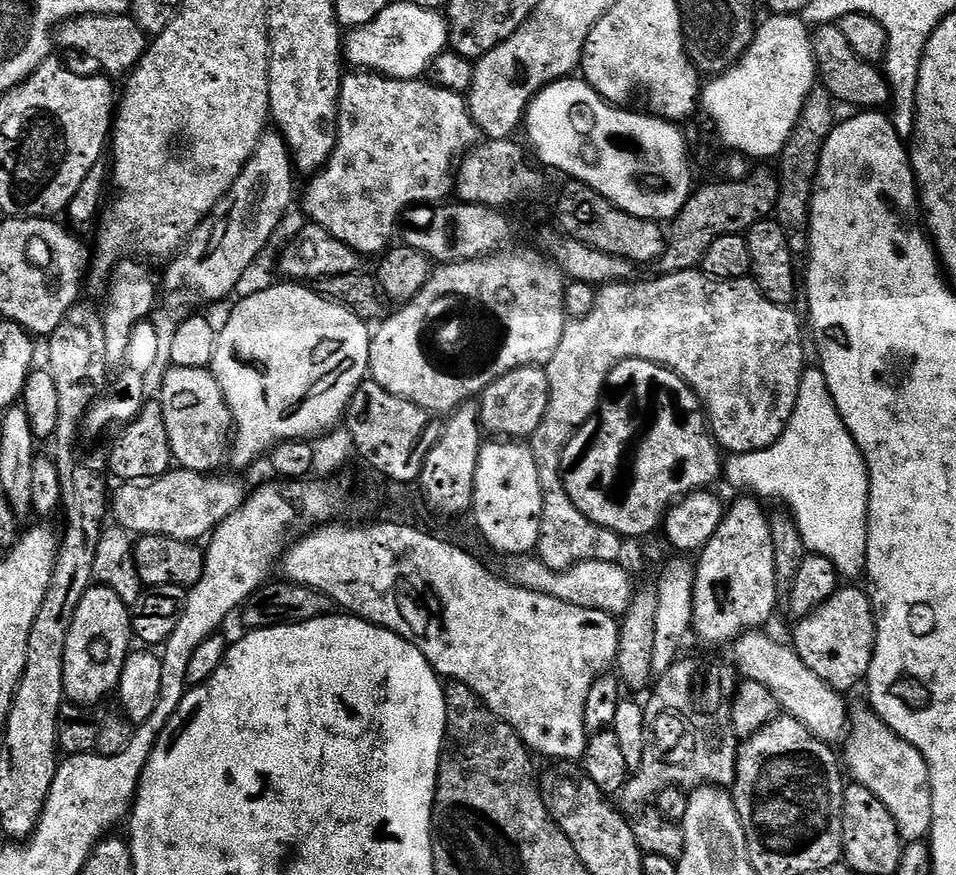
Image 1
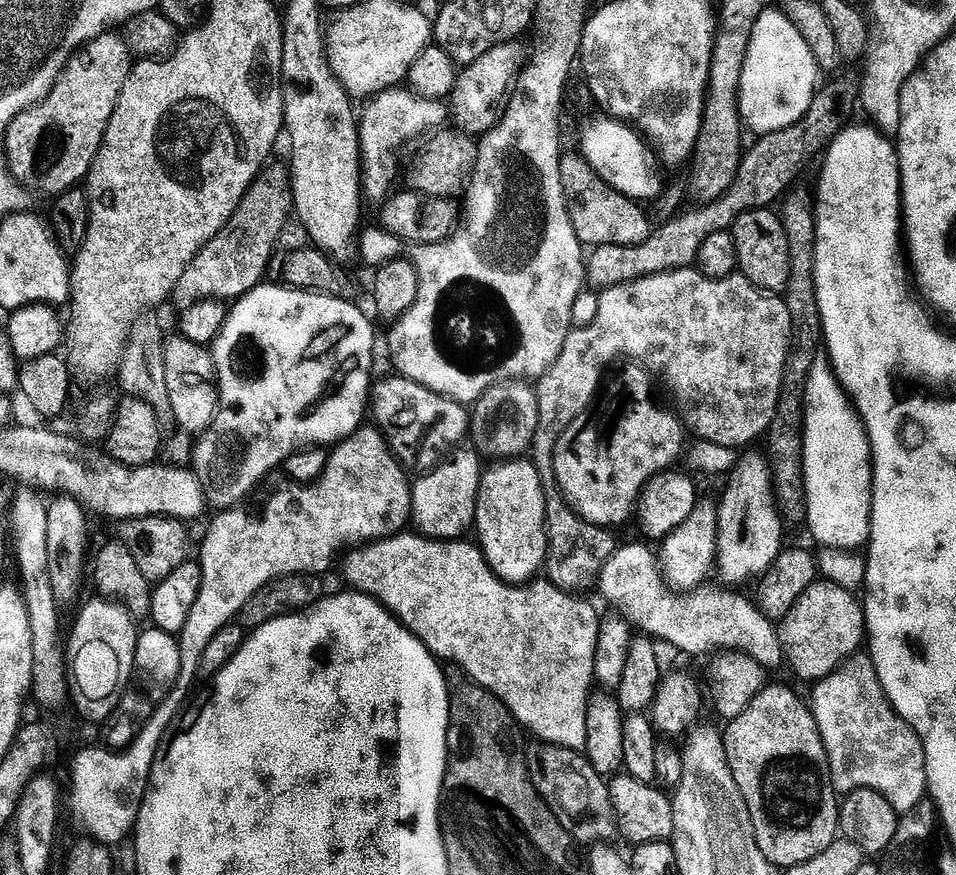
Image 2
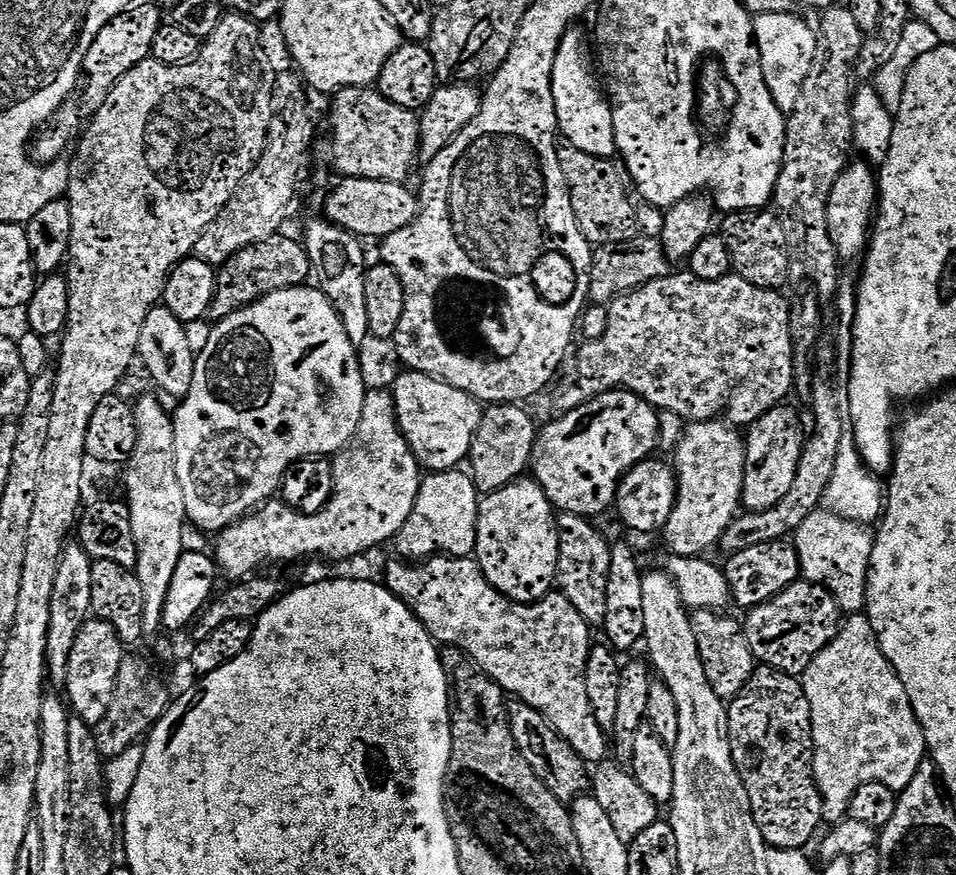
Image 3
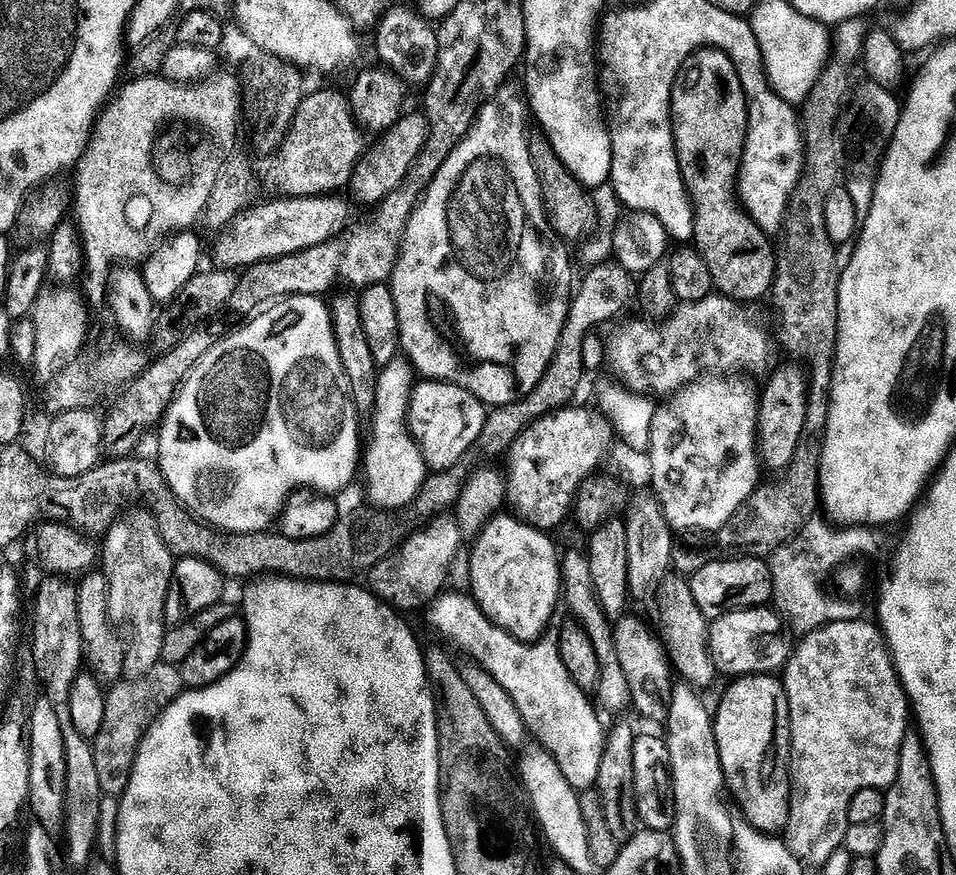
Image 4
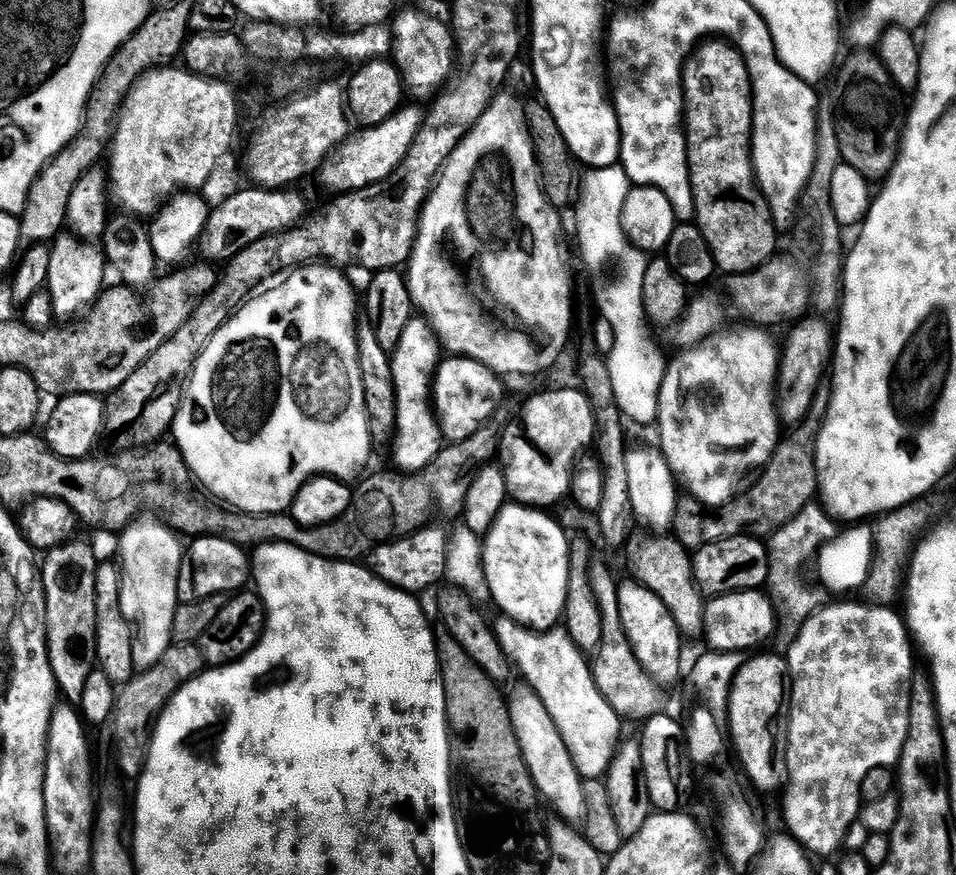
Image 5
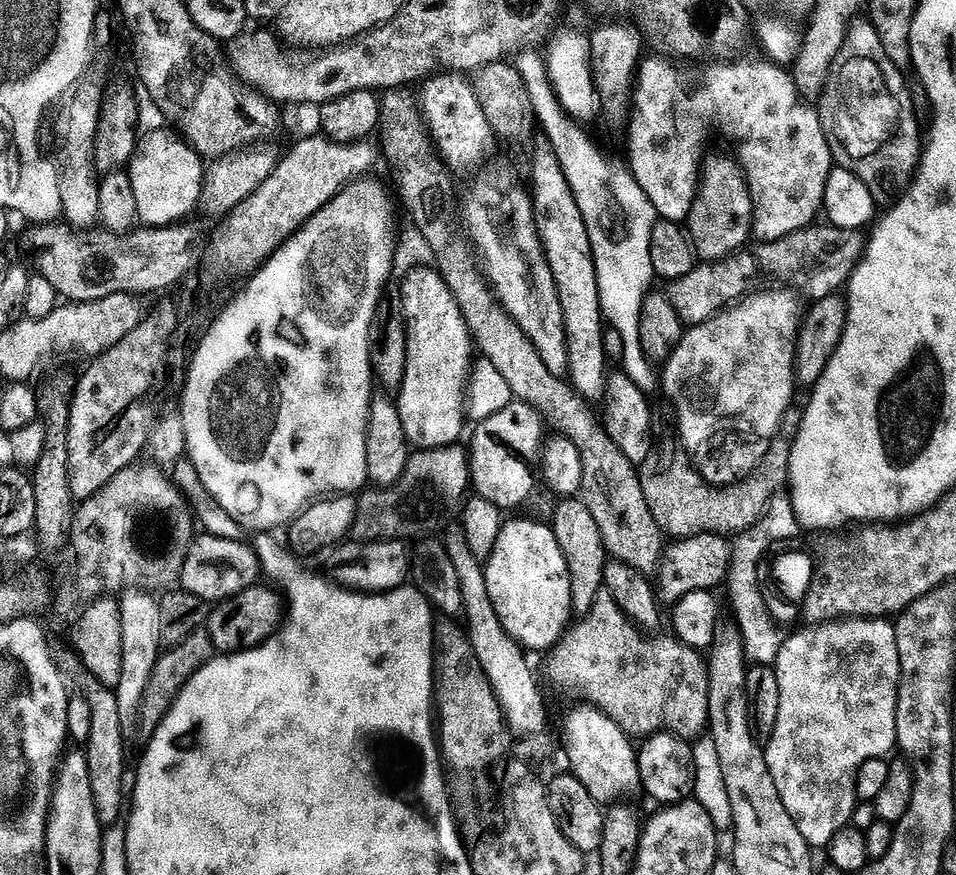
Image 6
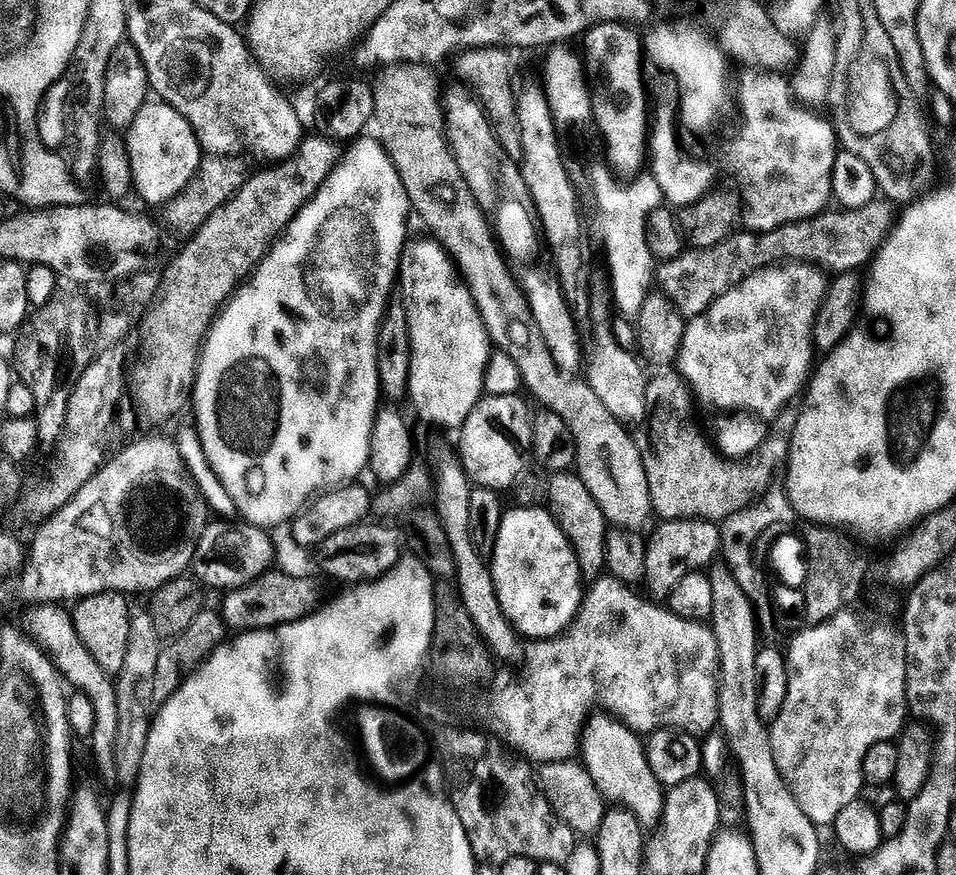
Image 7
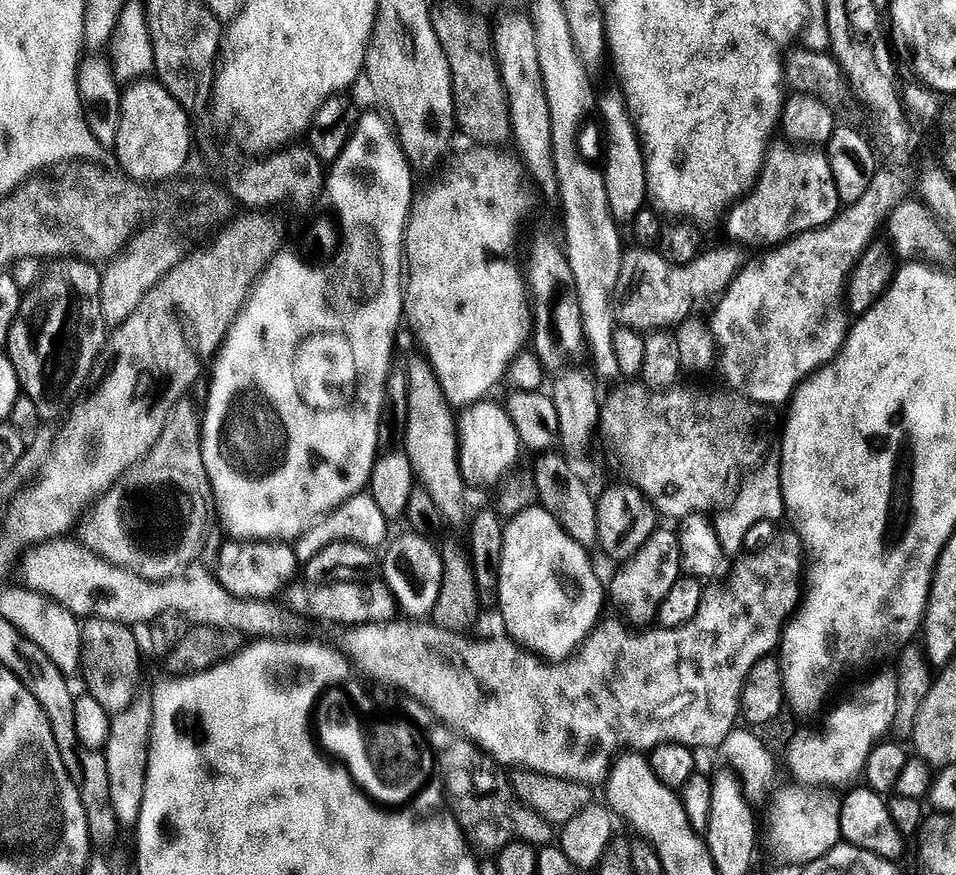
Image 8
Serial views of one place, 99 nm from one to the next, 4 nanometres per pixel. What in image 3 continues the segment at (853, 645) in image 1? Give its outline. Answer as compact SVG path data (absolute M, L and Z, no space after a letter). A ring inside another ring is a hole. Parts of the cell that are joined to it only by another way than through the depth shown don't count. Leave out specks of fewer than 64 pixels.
M798 580L767 600L765 605L747 613L744 634L759 665L797 677L803 675L814 657L836 637L842 623L836 614L837 601L827 589ZM789 598L797 600L788 602Z

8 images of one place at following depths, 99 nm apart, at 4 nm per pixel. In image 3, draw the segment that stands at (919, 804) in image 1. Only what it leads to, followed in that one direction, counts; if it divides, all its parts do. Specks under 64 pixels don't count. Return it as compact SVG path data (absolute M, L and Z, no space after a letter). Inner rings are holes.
M855 614L849 615L841 623L839 632L829 644L821 650L819 654L808 664L802 675L804 687L804 698L809 704L809 714L807 719L810 721L810 759L812 765L812 775L815 776L815 785L820 792L823 800L823 819L830 822L829 825L835 826L845 819L849 811L849 804L852 796L861 786L872 781L880 781L888 785L893 792L899 794L901 790L921 775L920 763L926 760L926 745L924 743L924 731L922 726L916 721L916 715L912 709L910 698L902 686L902 682L897 678L896 672L892 669L892 663L882 654L880 643L876 640L876 635L872 629L872 623L869 622L867 615Z

